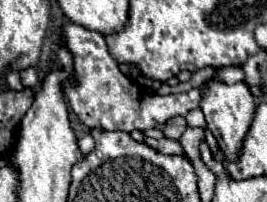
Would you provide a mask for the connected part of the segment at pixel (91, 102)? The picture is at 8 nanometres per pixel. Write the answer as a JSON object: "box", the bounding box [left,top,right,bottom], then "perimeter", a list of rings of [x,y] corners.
{"box":[60,23,202,133],"perimeter":[[[76,23],[64,25],[60,33],[74,55],[74,73],[78,79],[78,85],[66,87],[66,97],[76,117],[90,129],[102,127],[108,131],[126,131],[126,133],[132,133],[134,129],[146,131],[146,129],[164,125],[170,117],[186,115],[190,109],[196,109],[200,105],[200,99],[202,99],[200,89],[192,89],[190,93],[178,93],[178,95],[142,93],[140,87],[134,85],[120,71],[118,63],[108,51],[104,35],[84,29]]]}

